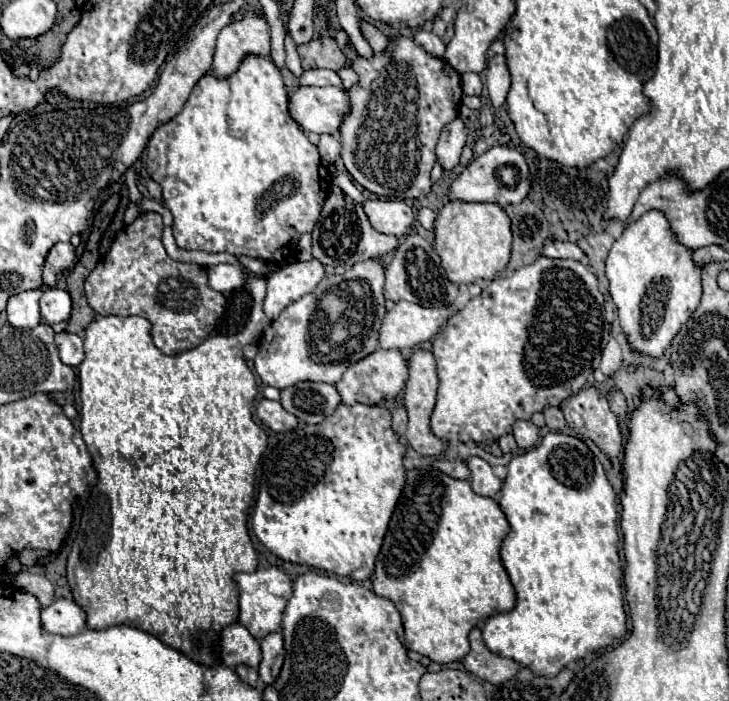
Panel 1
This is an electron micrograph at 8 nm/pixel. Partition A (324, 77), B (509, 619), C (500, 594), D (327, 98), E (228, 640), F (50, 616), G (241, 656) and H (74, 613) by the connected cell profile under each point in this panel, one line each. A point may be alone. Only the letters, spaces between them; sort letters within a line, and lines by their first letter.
A
B
C
D
E G
F H

